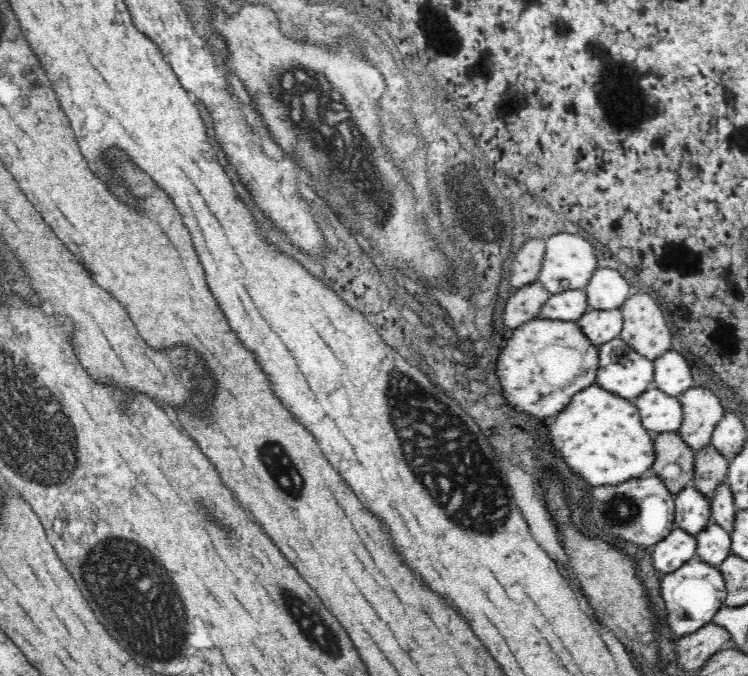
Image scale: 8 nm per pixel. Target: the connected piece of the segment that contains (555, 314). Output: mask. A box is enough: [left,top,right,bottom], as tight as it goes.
[541,290,590,323]

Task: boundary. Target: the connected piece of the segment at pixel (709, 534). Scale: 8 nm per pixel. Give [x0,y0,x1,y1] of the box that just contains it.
[696,522,732,567]

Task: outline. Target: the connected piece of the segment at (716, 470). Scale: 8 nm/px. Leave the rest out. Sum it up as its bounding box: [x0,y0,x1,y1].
[692,444,730,500]

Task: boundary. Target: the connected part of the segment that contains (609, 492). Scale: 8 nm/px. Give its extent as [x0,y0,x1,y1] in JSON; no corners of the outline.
[584,473,679,553]

